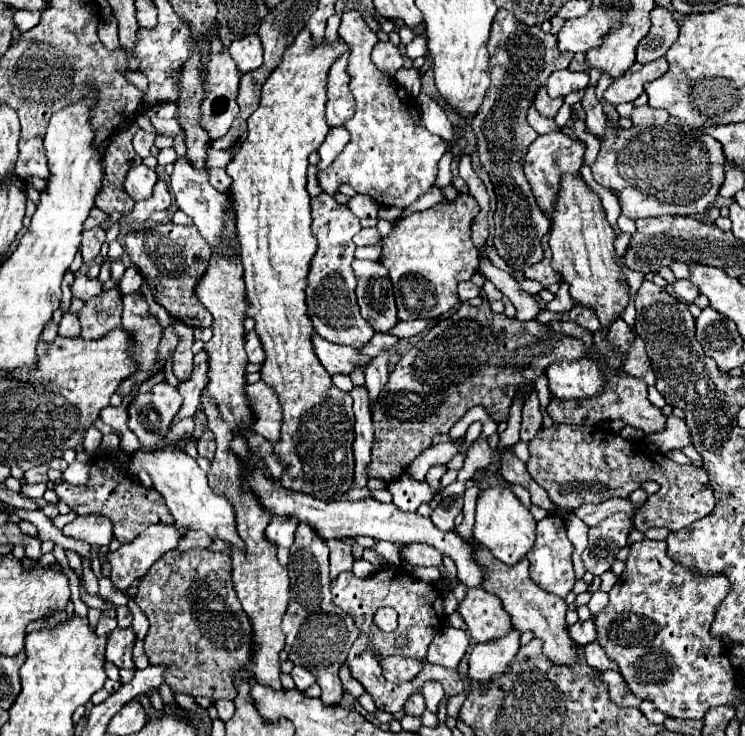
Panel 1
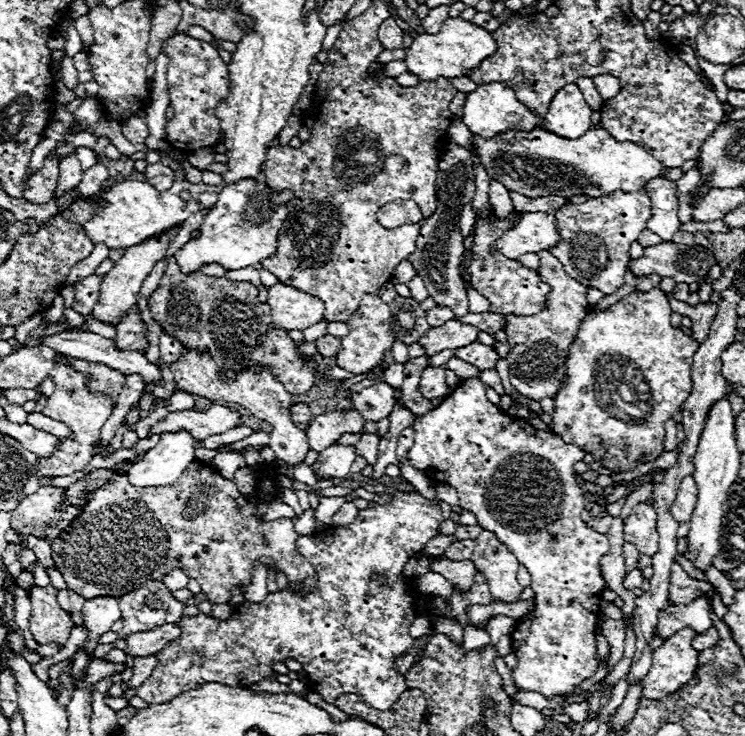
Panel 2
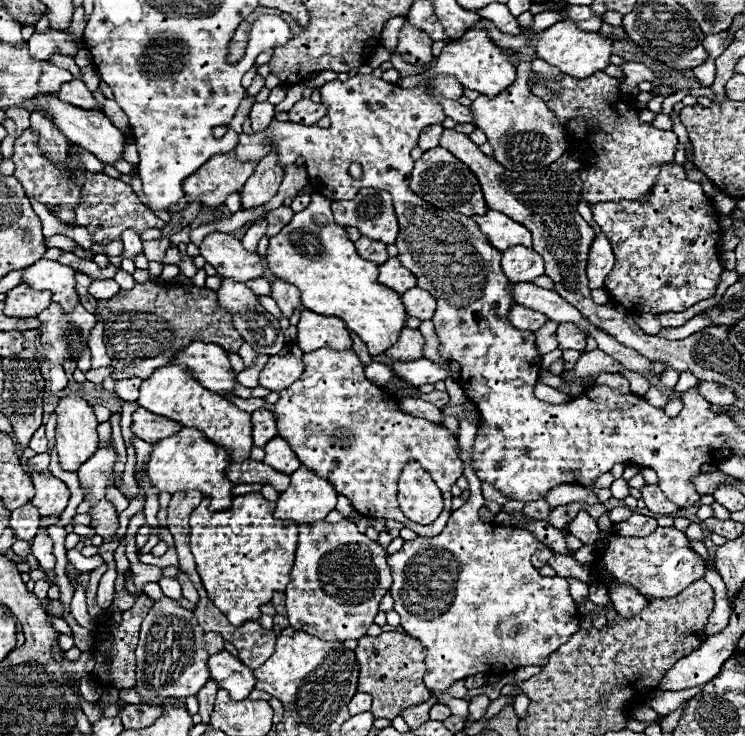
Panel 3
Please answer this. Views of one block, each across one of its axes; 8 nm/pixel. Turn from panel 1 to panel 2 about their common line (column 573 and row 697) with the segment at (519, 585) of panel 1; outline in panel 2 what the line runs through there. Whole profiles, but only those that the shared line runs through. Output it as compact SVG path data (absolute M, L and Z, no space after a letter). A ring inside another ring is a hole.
M682 628L652 652L650 672L640 680L642 698L658 700L688 684L698 668L698 650L692 648L694 636L692 628Z

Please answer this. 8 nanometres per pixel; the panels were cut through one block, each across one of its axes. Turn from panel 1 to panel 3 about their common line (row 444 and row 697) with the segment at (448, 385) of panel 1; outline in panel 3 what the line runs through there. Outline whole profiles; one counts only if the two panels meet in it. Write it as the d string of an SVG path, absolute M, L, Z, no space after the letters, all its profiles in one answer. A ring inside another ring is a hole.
M382 632L380 636L362 636L354 652L360 664L358 690L372 696L372 716L376 720L394 720L402 710L414 704L422 704L430 698L430 692L422 680L426 672L426 648L418 640L412 640L408 634L400 632Z

